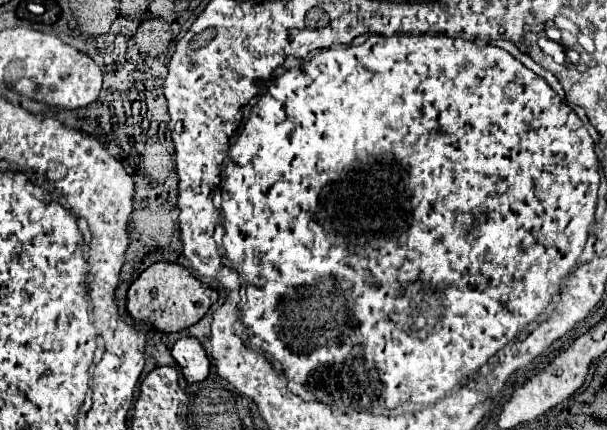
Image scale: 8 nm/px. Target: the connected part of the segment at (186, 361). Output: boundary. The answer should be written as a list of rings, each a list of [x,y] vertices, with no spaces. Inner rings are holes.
[[[180,338],[172,346],[172,356],[178,362],[178,366],[182,368],[186,382],[190,382],[190,384],[202,382],[210,372],[208,356],[196,338]]]

